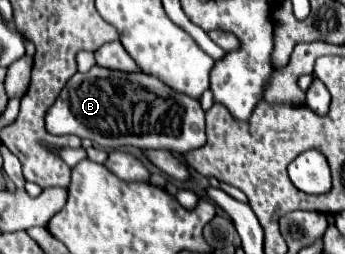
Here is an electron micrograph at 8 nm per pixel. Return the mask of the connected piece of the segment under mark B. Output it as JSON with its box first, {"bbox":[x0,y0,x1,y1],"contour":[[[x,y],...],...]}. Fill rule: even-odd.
{"bbox":[45,65,207,153],"contour":[[[99,65],[87,73],[75,73],[67,81],[47,111],[45,127],[51,135],[71,133],[81,139],[89,137],[103,149],[133,145],[187,153],[207,143],[205,113],[197,99],[173,91],[153,75],[123,73]]]}

